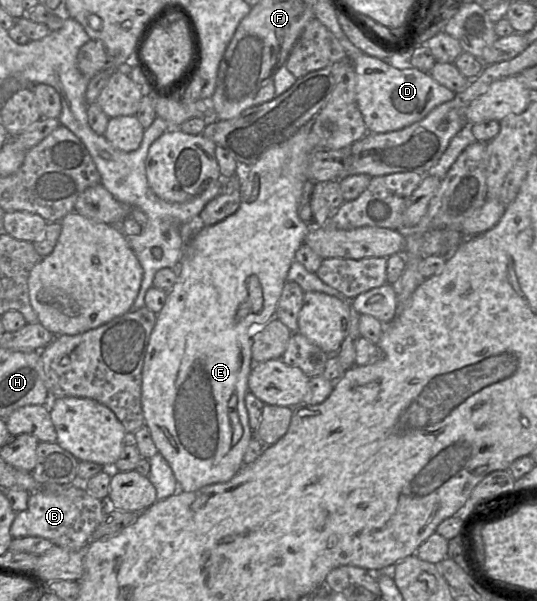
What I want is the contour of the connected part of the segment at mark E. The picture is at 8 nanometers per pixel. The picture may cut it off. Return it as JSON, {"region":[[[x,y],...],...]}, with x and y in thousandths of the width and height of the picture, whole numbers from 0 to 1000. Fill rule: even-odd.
{"region":[[[577,200],[577,201],[575,201],[575,203],[572,203],[572,205],[570,205],[570,206],[566,206],[566,208],[564,208],[564,210],[561,210],[561,211],[559,211],[559,213],[557,213],[557,215],[555,215],[555,218],[553,218],[553,220],[551,220],[551,221],[549,221],[549,223],[546,223],[546,225],[544,225],[544,226],[542,226],[542,228],[540,228],[540,230],[536,230],[536,231],[534,231],[534,233],[531,233],[531,235],[527,235],[527,236],[525,236],[525,238],[521,238],[521,240],[516,240],[516,241],[512,241],[512,243],[507,243],[507,245],[503,245],[503,246],[499,246],[499,248],[497,248],[497,250],[495,250],[495,251],[492,251],[492,253],[490,253],[490,255],[488,255],[488,256],[486,256],[486,258],[484,258],[484,261],[482,261],[482,263],[480,263],[480,265],[479,265],[479,268],[477,268],[477,270],[475,270],[475,271],[473,271],[473,273],[471,273],[471,275],[467,275],[467,276],[466,276],[466,278],[460,278],[460,280],[456,280],[456,281],[454,281],[454,285],[453,285],[453,283],[445,283],[445,275],[443,275],[443,283],[441,283],[441,286],[439,286],[439,290],[438,290],[438,291],[441,291],[441,293],[443,293],[443,296],[445,296],[445,300],[447,300],[447,341],[445,341],[445,346],[443,346],[443,349],[441,349],[441,351],[439,351],[439,353],[438,353],[438,354],[436,354],[436,356],[432,356],[432,358],[430,358],[430,359],[426,359],[426,361],[423,361],[423,363],[419,363],[419,364],[417,364],[417,366],[413,366],[413,368],[410,368],[410,369],[406,369],[406,371],[402,371],[402,373],[399,373],[399,374],[391,374],[391,376],[378,376],[378,378],[374,378],[374,379],[371,379],[371,381],[369,381],[369,383],[367,383],[367,386],[365,386],[365,388],[363,388],[363,389],[361,389],[361,393],[359,393],[359,394],[358,394],[358,398],[356,398],[356,399],[354,399],[354,403],[352,403],[352,404],[348,404],[348,406],[346,406],[346,408],[345,408],[345,409],[341,409],[341,414],[339,414],[339,433],[337,433],[337,434],[335,434],[335,439],[333,439],[333,443],[331,443],[331,448],[330,448],[330,464],[328,464],[328,469],[326,469],[326,473],[324,473],[324,476],[322,476],[322,479],[320,479],[320,481],[318,481],[318,483],[317,483],[317,484],[315,484],[315,486],[313,486],[313,488],[311,488],[311,498],[309,498],[309,502],[307,502],[307,507],[305,507],[305,509],[304,509],[304,512],[302,512],[302,514],[300,514],[300,517],[298,517],[298,519],[296,519],[296,521],[292,521],[292,526],[291,526],[291,537],[289,537],[289,542],[287,542],[287,546],[285,546],[285,549],[283,549],[283,554],[281,554],[281,557],[279,557],[279,566],[277,566],[277,571],[276,571],[276,577],[274,577],[274,584],[272,584],[272,589],[270,589],[270,596],[268,596],[268,606],[266,606],[266,612],[264,612],[264,652],[263,652],[263,672],[264,672],[264,682],[266,682],[266,691],[268,691],[268,705],[270,705],[270,707],[272,707],[272,709],[274,709],[274,710],[276,710],[276,712],[277,712],[277,715],[279,715],[279,720],[281,720],[281,727],[283,727],[283,730],[285,730],[285,735],[287,735],[287,737],[289,737],[289,740],[291,740],[291,744],[292,744],[292,747],[294,747],[294,752],[296,752],[296,754],[298,754],[298,755],[300,755],[300,757],[304,757],[304,759],[305,759],[305,762],[307,762],[307,764],[309,764],[309,765],[311,765],[311,769],[313,769],[313,770],[315,770],[315,774],[317,774],[317,777],[318,777],[318,780],[320,780],[320,784],[322,784],[322,787],[324,787],[324,790],[326,790],[326,795],[328,795],[328,799],[330,799],[330,802],[331,802],[331,807],[333,807],[333,815],[341,815],[341,817],[346,817],[346,819],[356,819],[356,817],[363,817],[363,815],[369,815],[369,814],[372,814],[372,812],[376,812],[376,810],[380,810],[380,809],[385,809],[385,807],[391,807],[391,805],[399,805],[399,804],[412,804],[412,802],[423,802],[423,800],[426,800],[426,799],[428,799],[428,797],[430,797],[430,795],[434,795],[434,794],[436,794],[436,792],[438,792],[438,790],[439,790],[439,789],[441,789],[441,787],[443,787],[443,785],[445,785],[445,784],[447,784],[447,782],[449,782],[449,779],[451,779],[451,777],[453,777],[453,774],[454,774],[454,757],[456,757],[456,752],[458,752],[458,749],[460,749],[460,745],[462,745],[462,740],[464,740],[464,737],[466,737],[466,734],[467,734],[467,732],[469,732],[469,730],[471,730],[471,729],[473,729],[473,722],[475,722],[475,719],[473,719],[473,717],[471,717],[471,715],[469,715],[469,714],[467,714],[467,710],[466,710],[466,705],[464,705],[464,694],[462,694],[462,686],[460,686],[460,681],[458,681],[458,674],[456,674],[456,659],[458,659],[458,656],[460,656],[460,652],[464,652],[464,647],[462,647],[462,629],[464,629],[464,624],[466,624],[466,619],[467,619],[467,616],[469,616],[469,612],[471,612],[471,607],[473,607],[473,601],[471,601],[471,596],[469,596],[469,586],[467,586],[467,574],[469,574],[469,552],[471,552],[471,551],[473,551],[473,549],[477,549],[477,547],[479,547],[479,546],[486,546],[486,542],[492,542],[492,541],[495,541],[495,539],[497,539],[497,537],[499,537],[499,536],[501,536],[501,534],[505,534],[505,532],[507,532],[507,531],[508,531],[508,529],[510,529],[510,527],[512,527],[512,521],[514,521],[514,514],[516,514],[516,506],[518,506],[518,501],[520,501],[520,496],[521,496],[521,493],[523,493],[523,488],[525,488],[525,483],[527,483],[527,479],[529,479],[529,473],[531,473],[531,469],[533,469],[533,468],[534,468],[534,454],[536,454],[536,451],[538,451],[538,446],[540,446],[540,443],[542,443],[542,439],[544,439],[544,436],[546,436],[546,434],[547,434],[547,428],[549,428],[549,421],[551,421],[551,418],[553,418],[553,416],[555,416],[555,414],[557,414],[557,411],[559,411],[559,409],[561,409],[561,408],[562,408],[562,406],[564,406],[564,401],[566,401],[566,396],[568,396],[568,393],[570,393],[570,391],[572,391],[572,388],[574,388],[574,386],[575,386],[575,384],[577,384],[577,381],[575,381],[575,379],[574,379],[574,376],[572,376],[572,374],[570,374],[570,373],[568,373],[568,371],[566,371],[566,369],[564,369],[564,368],[562,368],[562,366],[561,366],[561,364],[559,364],[559,361],[557,361],[557,359],[555,359],[555,354],[553,354],[553,344],[555,344],[555,338],[557,338],[557,333],[559,333],[559,328],[561,328],[561,323],[562,323],[562,314],[564,314],[564,306],[566,306],[566,304],[568,304],[568,303],[570,303],[570,301],[572,301],[572,295],[570,295],[570,283],[572,283],[572,278],[574,278],[574,266],[575,266],[575,260],[577,260],[577,256],[579,256],[579,255],[581,255],[581,253],[583,253],[583,251],[587,251],[587,250],[605,250],[605,248],[600,248],[600,246],[598,246],[598,245],[594,245],[594,230],[592,230],[592,226],[590,226],[590,225],[587,225],[587,223],[585,223],[585,221],[583,221],[583,220],[581,220],[581,216],[579,216],[579,200]]]}

